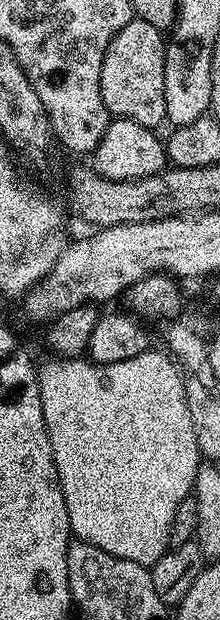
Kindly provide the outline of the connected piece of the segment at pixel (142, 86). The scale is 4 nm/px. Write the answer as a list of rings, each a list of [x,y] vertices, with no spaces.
[[[134,17],[107,46],[103,57],[99,89],[110,116],[130,119],[144,127],[160,128],[165,117],[165,45],[166,36],[155,25]]]

